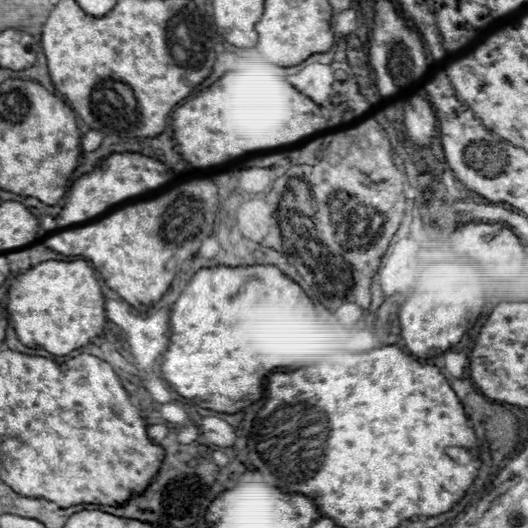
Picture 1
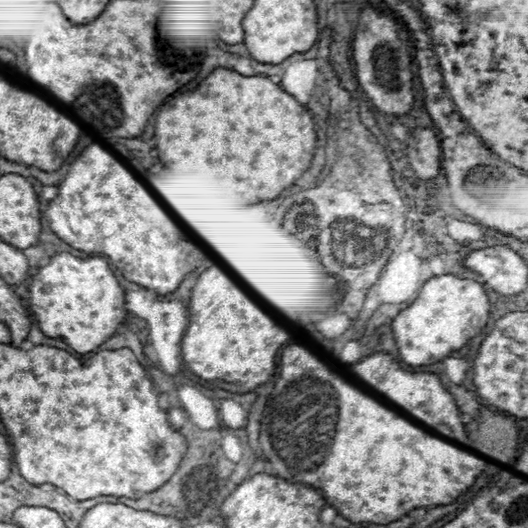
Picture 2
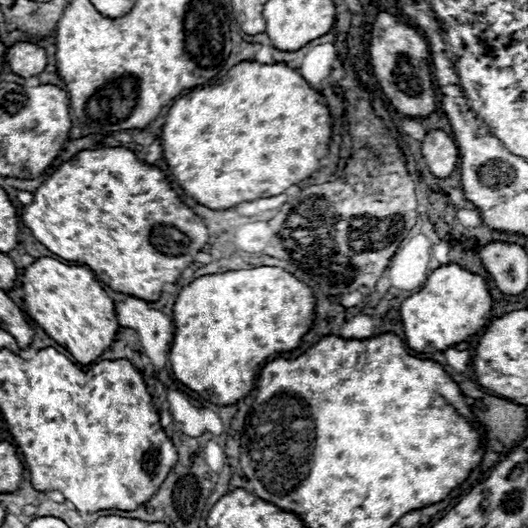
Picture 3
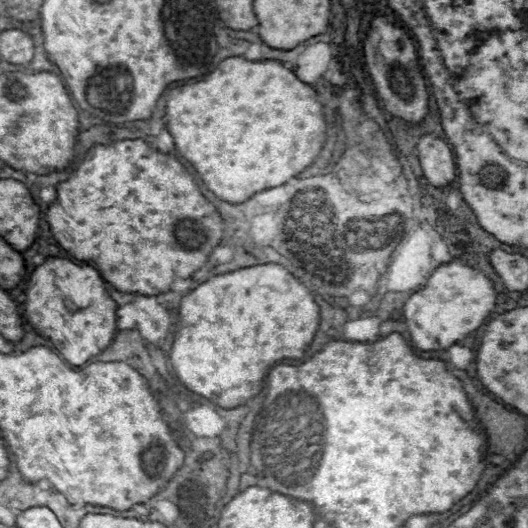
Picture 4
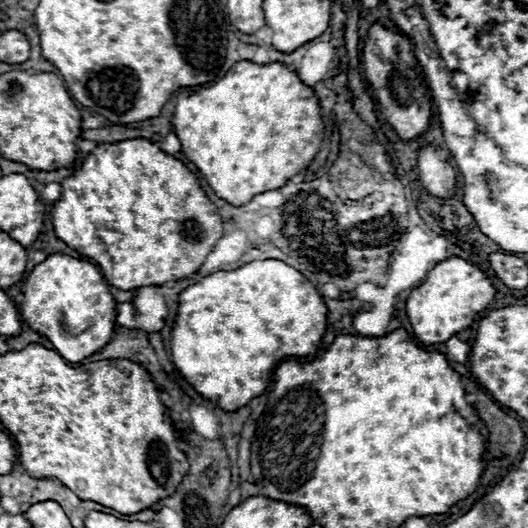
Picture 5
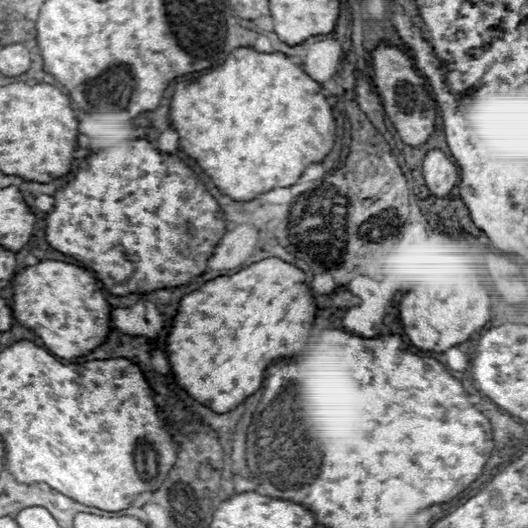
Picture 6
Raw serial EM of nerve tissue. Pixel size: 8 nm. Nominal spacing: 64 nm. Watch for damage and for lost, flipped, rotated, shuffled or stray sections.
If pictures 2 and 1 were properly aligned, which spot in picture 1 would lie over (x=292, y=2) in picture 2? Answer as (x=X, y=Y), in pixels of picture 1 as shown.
(x=308, y=3)

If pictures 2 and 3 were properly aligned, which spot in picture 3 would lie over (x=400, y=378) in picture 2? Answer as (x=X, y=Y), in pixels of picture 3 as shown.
(x=405, y=362)

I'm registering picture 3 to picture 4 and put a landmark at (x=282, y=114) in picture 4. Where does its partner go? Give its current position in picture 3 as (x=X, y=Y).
(x=287, y=119)

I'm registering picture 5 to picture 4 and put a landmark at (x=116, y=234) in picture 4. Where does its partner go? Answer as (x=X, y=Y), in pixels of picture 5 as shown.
(x=118, y=232)

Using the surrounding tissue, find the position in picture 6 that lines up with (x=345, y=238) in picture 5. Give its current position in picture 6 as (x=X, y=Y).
(x=350, y=233)

